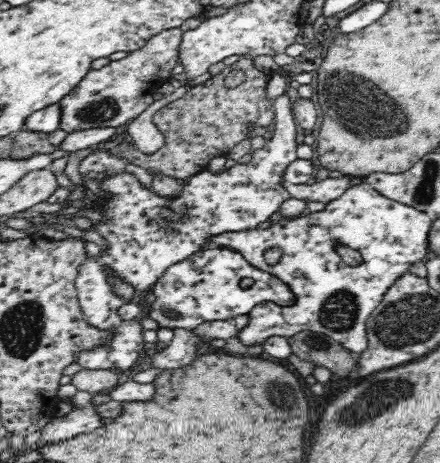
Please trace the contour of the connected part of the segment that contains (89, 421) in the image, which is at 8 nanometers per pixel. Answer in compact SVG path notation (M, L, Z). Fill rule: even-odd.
M78 390L72 402L77 409L75 411L60 410L56 417L41 430L38 446L60 444L78 434L86 434L102 426L100 418L94 414L96 406L90 403L92 397L89 392Z

